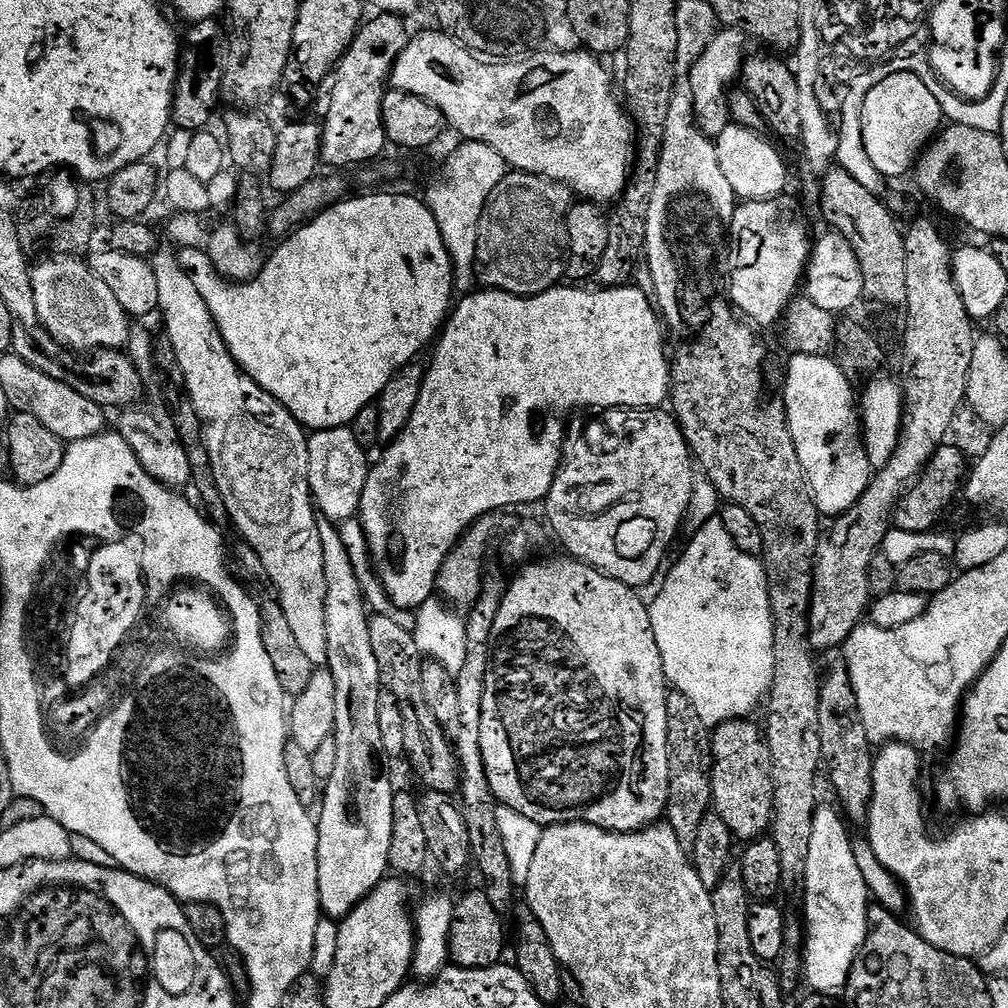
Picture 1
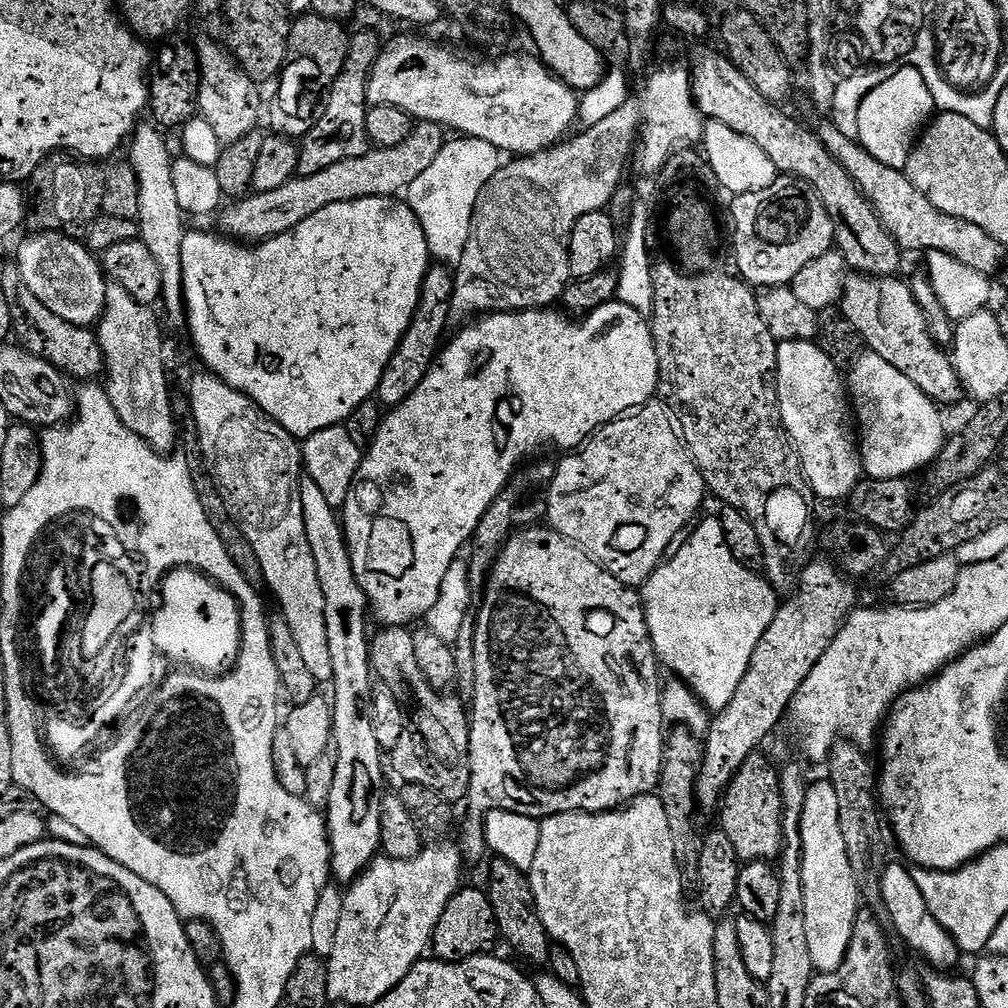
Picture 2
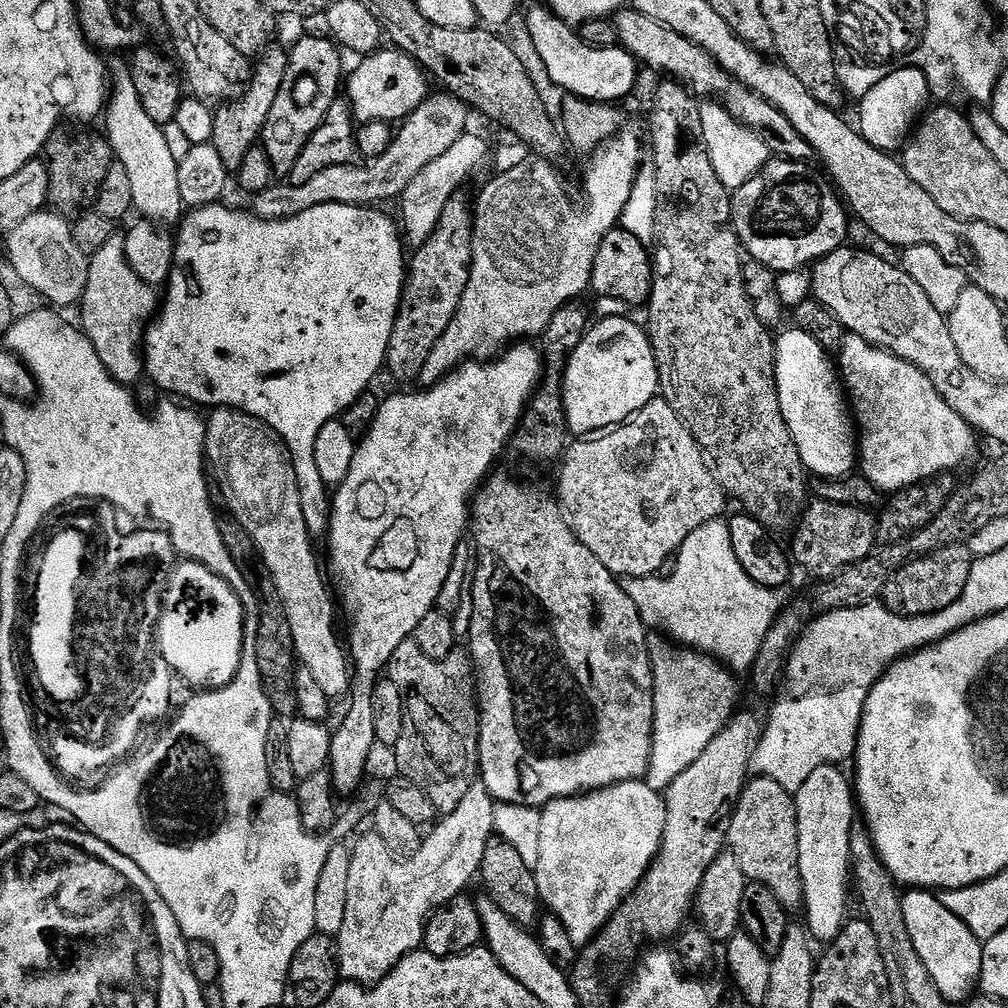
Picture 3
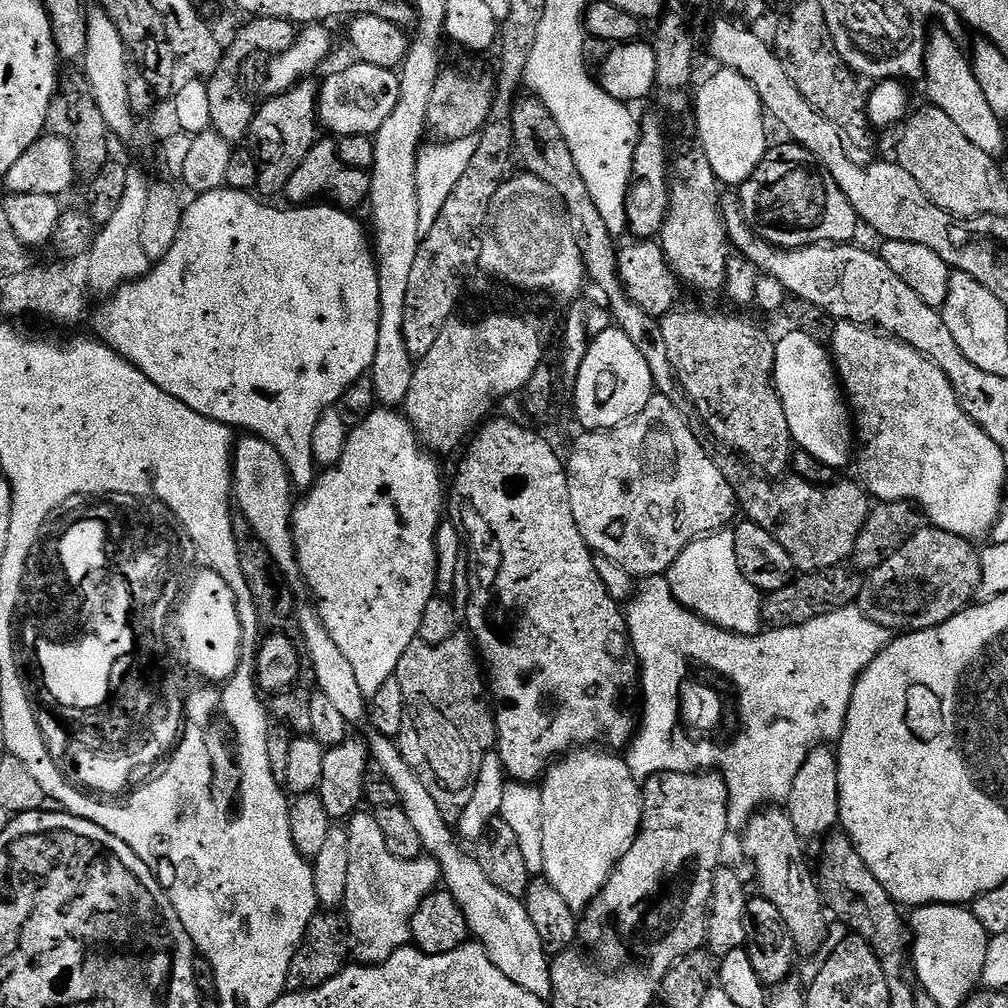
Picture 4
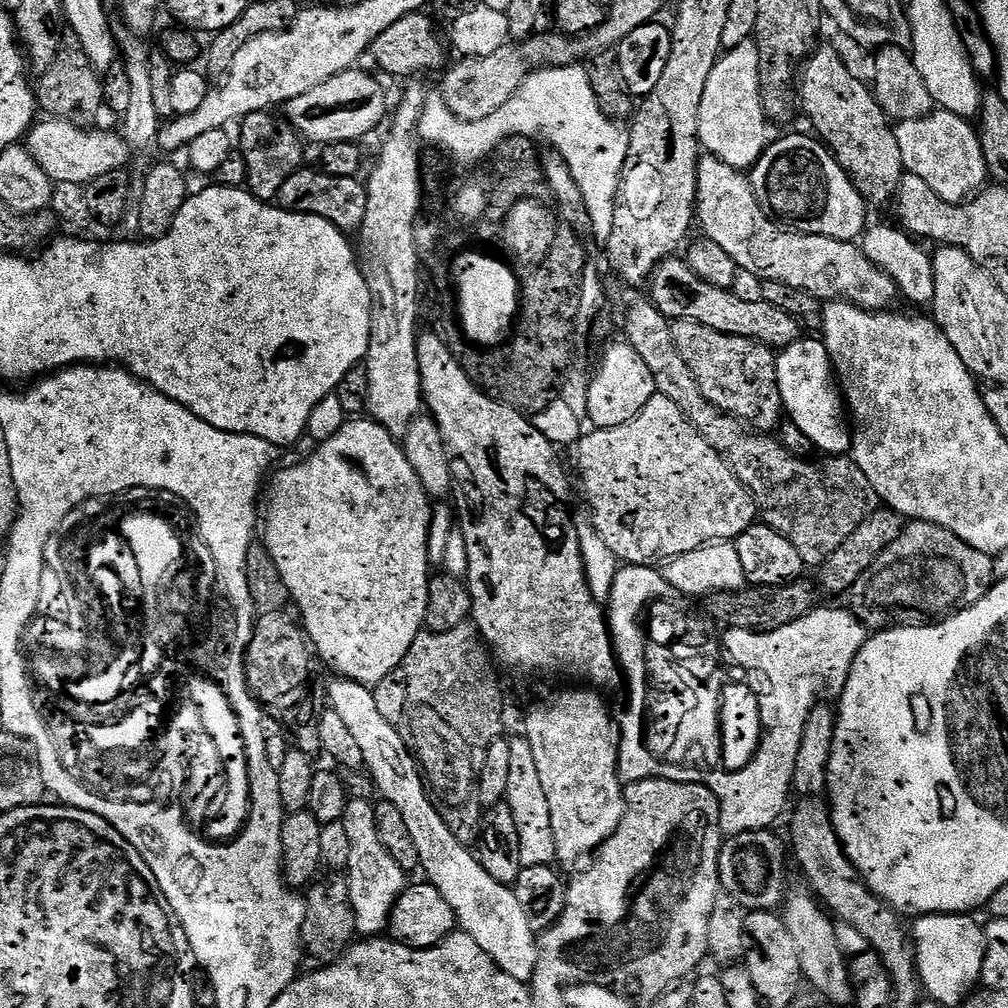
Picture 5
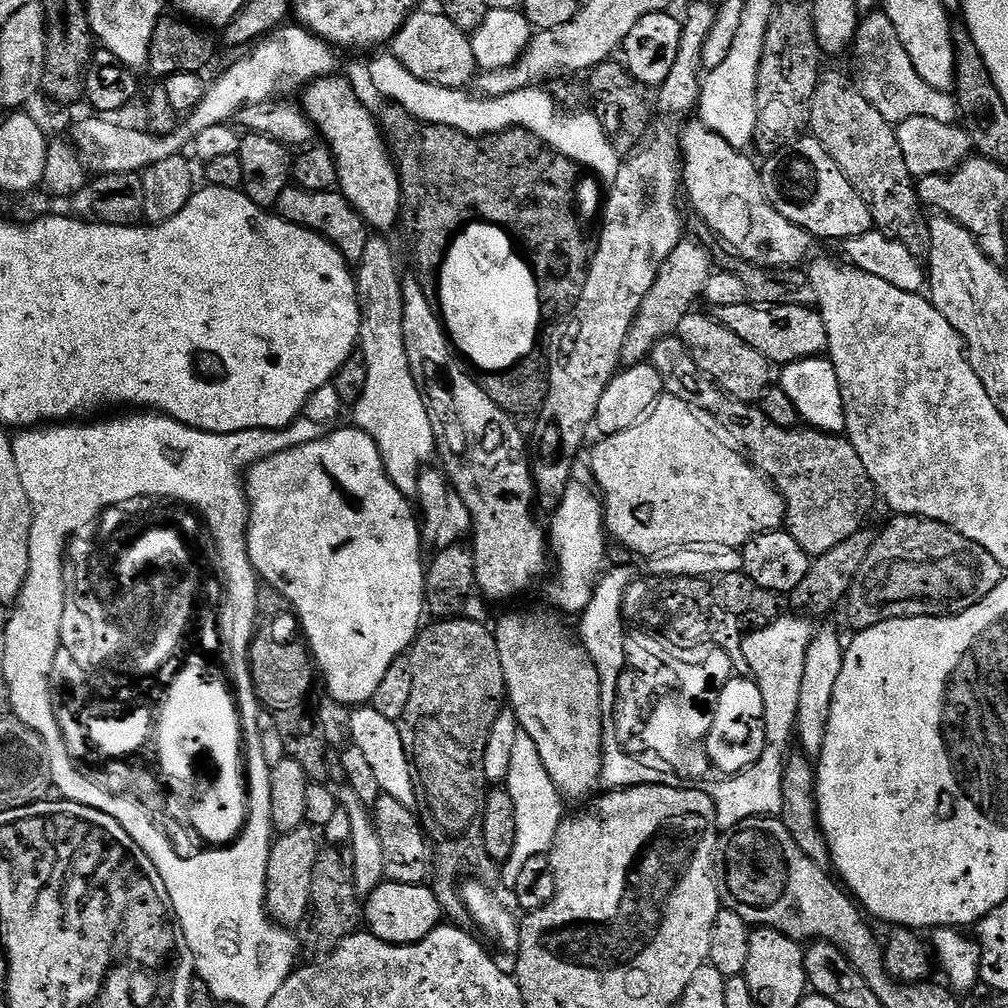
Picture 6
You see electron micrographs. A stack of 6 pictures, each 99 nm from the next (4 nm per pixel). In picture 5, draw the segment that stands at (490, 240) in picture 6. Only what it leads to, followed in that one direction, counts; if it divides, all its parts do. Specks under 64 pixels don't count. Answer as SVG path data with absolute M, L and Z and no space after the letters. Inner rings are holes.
M473 253L465 268L467 274L459 298L458 318L465 334L473 340L471 343L486 350L502 343L512 326L514 328L514 321L518 316L515 284L505 268L501 268L498 263L492 263L487 254Z

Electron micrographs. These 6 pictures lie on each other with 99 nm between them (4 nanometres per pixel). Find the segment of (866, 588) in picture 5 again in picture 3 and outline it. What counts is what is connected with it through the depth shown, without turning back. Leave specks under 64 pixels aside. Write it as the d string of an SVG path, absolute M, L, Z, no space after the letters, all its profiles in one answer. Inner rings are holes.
M952 544L949 548L940 548L928 556L917 556L909 564L903 564L886 582L882 603L895 616L925 616L938 610L946 610L950 602L958 602L962 598L962 590L966 590L972 570L973 555L964 544Z

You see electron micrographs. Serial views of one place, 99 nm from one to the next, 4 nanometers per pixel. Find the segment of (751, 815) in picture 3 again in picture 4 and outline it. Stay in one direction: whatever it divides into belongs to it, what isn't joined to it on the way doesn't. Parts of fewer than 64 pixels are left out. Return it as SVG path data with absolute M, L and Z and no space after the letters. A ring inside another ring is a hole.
M769 806L752 817L747 828L743 829L742 836L744 852L749 862L756 867L756 880L760 883L759 895L778 908L781 922L790 932L795 947L805 957L814 954L827 938L830 916L826 911L824 897L820 894L817 877L804 861L806 844L798 830L794 830L794 822L790 822L783 807Z

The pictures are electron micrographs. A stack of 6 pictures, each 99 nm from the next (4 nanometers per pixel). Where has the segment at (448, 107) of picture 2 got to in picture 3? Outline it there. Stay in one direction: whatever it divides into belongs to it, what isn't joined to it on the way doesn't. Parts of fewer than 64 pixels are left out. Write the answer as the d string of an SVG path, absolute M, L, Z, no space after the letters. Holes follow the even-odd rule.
M377 50L372 55L363 57L359 61L360 65L353 70L352 77L349 80L347 77L346 80L348 107L362 124L379 120L403 122L430 95L429 77L413 56L399 50L384 51Z

